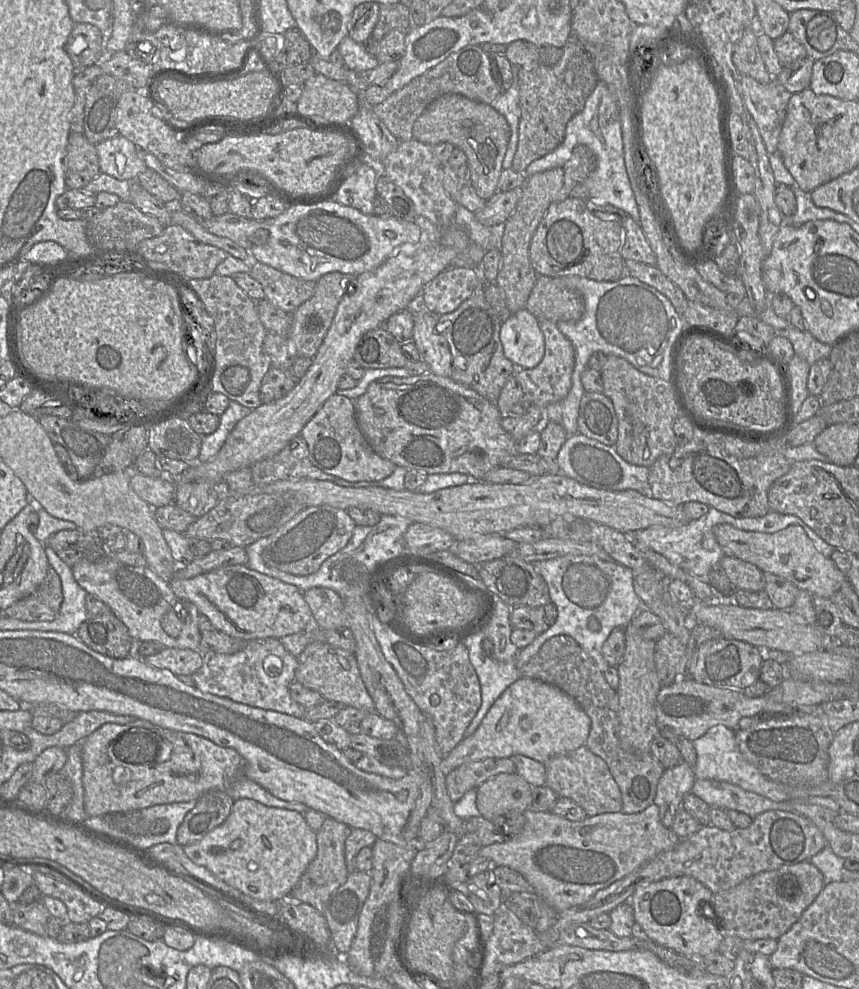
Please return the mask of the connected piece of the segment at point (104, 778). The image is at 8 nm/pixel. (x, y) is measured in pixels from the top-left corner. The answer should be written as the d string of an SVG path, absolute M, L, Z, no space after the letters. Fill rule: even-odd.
M133 719L127 724L102 725L81 741L81 752L84 808L88 817L198 800L208 791L225 791L229 784L243 775L243 758L236 750L218 746L192 733L162 728L141 719Z

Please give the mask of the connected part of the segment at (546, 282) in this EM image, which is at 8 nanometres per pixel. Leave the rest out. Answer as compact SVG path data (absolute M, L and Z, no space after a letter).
M539 275L525 309L554 323L579 321L585 311L583 296L568 288L561 277Z

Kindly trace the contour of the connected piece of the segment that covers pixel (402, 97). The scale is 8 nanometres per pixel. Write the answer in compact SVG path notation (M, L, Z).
M467 45L450 54L442 62L414 78L409 84L373 106L373 112L387 126L399 142L413 139L413 125L426 107L444 94L460 94L471 100L492 104L500 89L491 72L491 62L481 46Z

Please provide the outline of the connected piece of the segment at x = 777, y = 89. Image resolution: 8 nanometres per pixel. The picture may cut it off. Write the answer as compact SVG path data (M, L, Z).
M743 75L741 87L744 103L753 117L768 155L778 152L779 136L792 95L777 79L762 84Z

